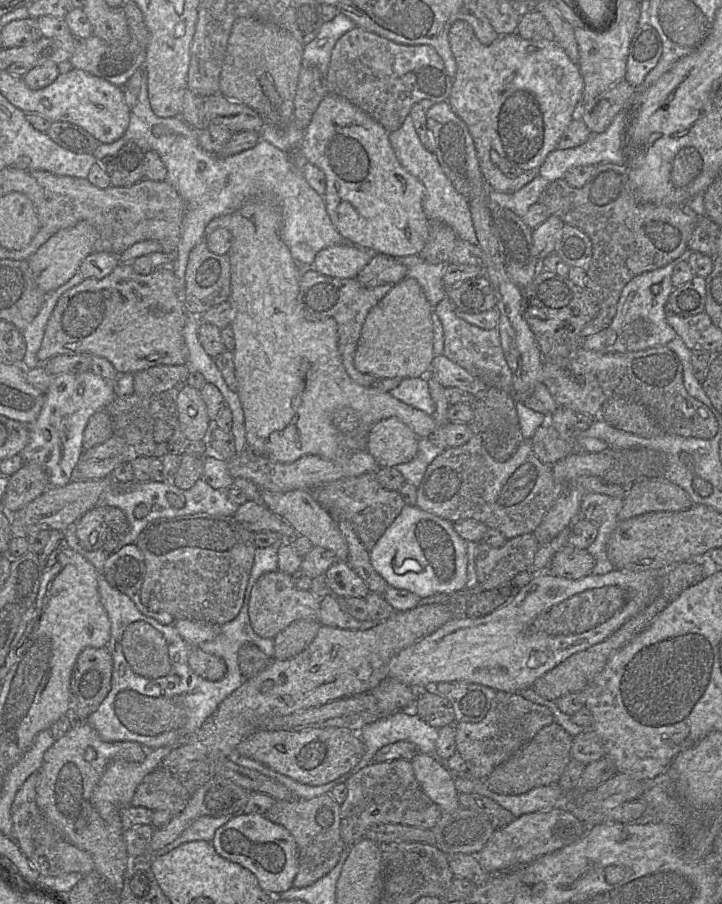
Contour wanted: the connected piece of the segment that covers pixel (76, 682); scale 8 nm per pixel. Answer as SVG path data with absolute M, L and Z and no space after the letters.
M106 647L85 648L76 660L70 681L70 715L75 722L83 722L94 713L111 689L112 656Z

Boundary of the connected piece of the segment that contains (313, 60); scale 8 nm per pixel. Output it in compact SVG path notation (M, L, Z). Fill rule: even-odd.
M342 13L329 22L323 23L317 36L303 46L302 67L316 67L326 79L331 52L337 40L355 23Z

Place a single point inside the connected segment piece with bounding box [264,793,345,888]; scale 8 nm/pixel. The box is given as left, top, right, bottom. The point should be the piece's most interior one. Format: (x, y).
(314, 823)

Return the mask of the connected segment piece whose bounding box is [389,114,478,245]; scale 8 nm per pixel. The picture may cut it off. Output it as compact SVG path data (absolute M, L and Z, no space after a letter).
M409 114L398 130L389 133L389 141L402 167L416 177L425 187L423 211L427 218L448 225L459 238L477 245L478 239L468 199L454 188L451 181L444 174L436 155L426 150L422 145Z

